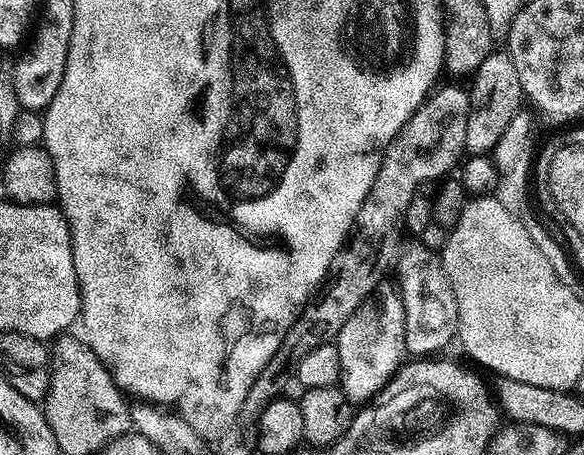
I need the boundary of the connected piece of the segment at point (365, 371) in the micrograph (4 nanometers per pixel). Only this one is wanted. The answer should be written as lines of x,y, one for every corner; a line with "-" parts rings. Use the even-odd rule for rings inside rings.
384,281
341,325
341,333
334,341
341,357
338,386
343,388
352,404
362,405
375,396
399,372
408,354
405,343
405,305
400,288
394,282

